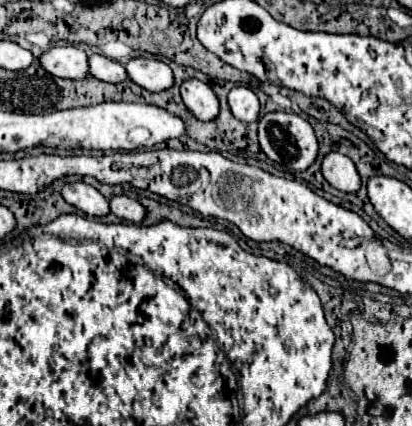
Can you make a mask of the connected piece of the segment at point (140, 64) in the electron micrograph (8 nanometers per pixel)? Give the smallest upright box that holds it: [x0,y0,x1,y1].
[125,57,173,91]

